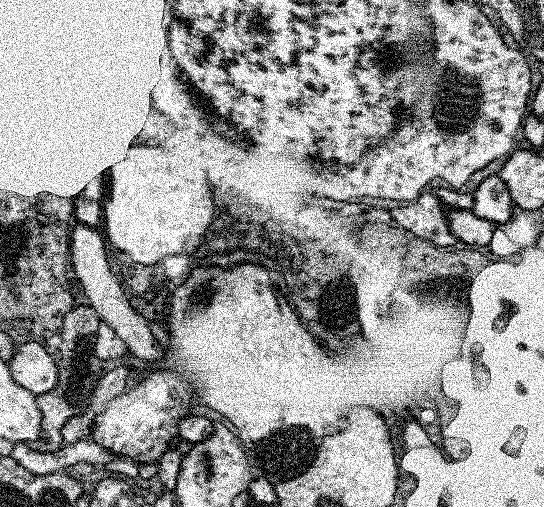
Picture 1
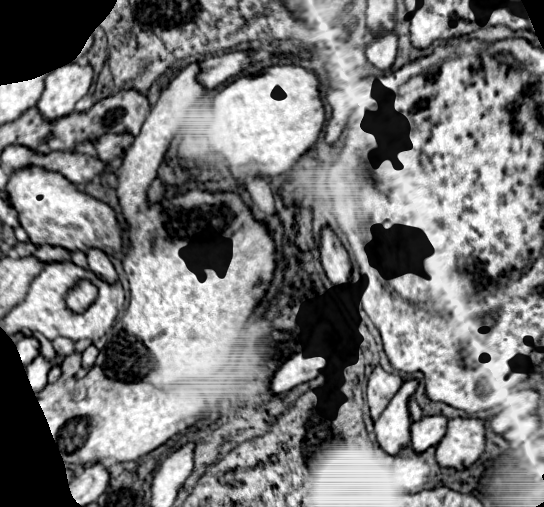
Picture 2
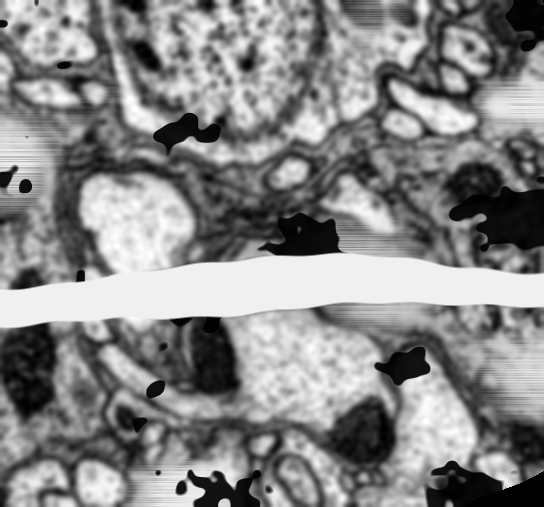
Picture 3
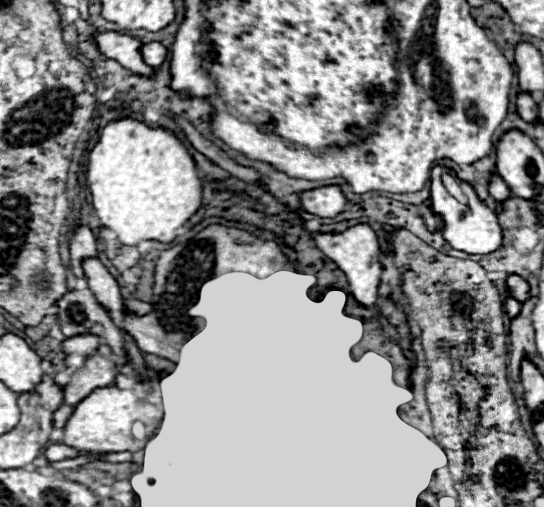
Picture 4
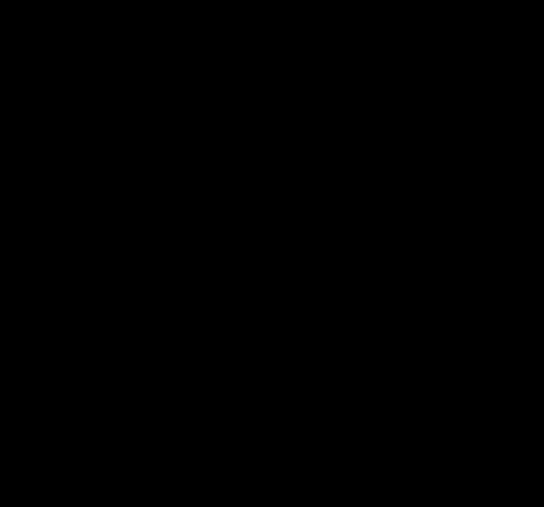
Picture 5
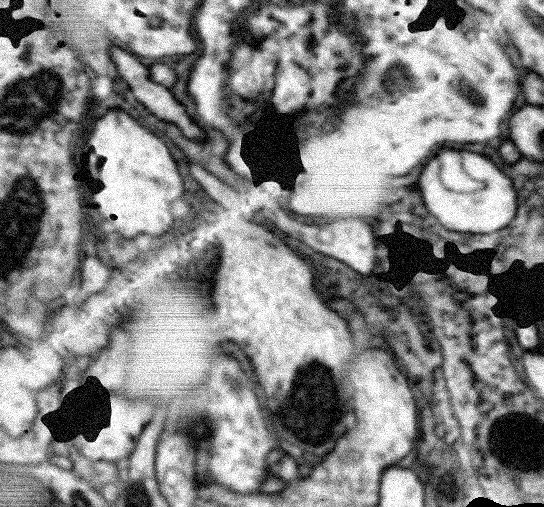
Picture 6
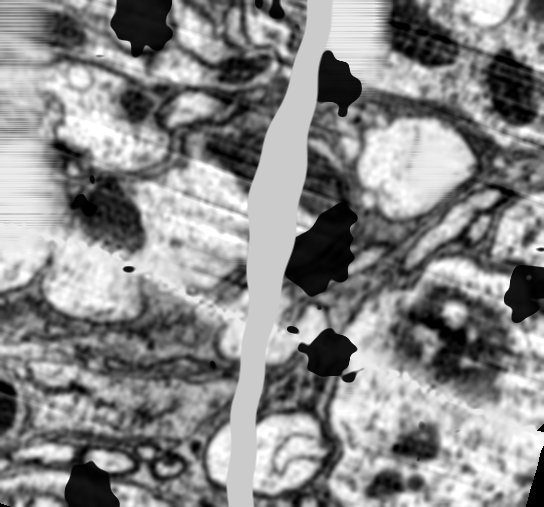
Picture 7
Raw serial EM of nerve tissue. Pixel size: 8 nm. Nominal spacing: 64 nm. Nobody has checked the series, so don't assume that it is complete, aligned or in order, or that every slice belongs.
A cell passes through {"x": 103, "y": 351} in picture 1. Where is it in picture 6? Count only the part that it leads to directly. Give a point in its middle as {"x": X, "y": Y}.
{"x": 96, "y": 334}

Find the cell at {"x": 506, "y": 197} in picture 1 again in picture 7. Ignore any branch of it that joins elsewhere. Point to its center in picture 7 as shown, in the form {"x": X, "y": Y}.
{"x": 309, "y": 505}

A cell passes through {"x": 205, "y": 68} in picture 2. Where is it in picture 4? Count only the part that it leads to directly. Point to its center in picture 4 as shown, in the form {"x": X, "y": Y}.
{"x": 82, "y": 246}

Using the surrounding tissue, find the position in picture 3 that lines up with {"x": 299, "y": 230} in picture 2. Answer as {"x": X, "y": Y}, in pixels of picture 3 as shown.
{"x": 253, "y": 216}

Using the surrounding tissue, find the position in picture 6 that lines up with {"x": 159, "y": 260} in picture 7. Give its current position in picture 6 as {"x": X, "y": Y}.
{"x": 314, "y": 320}

